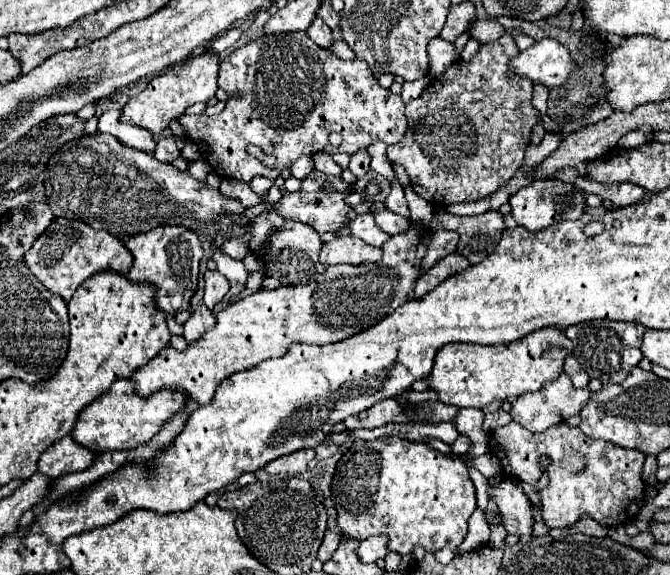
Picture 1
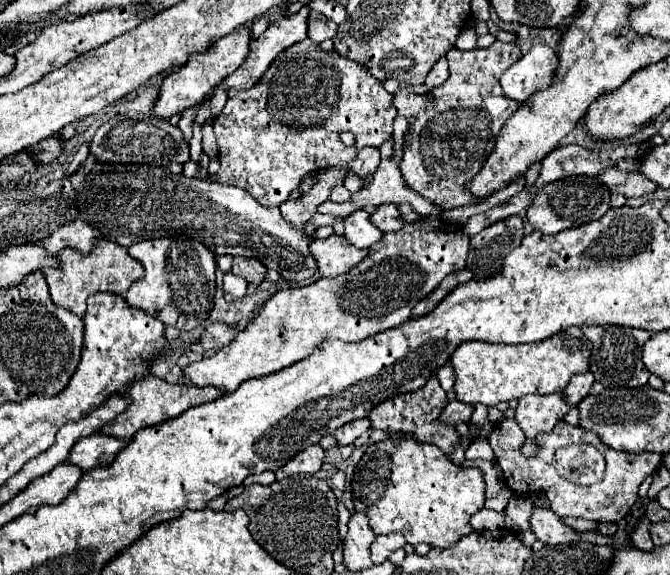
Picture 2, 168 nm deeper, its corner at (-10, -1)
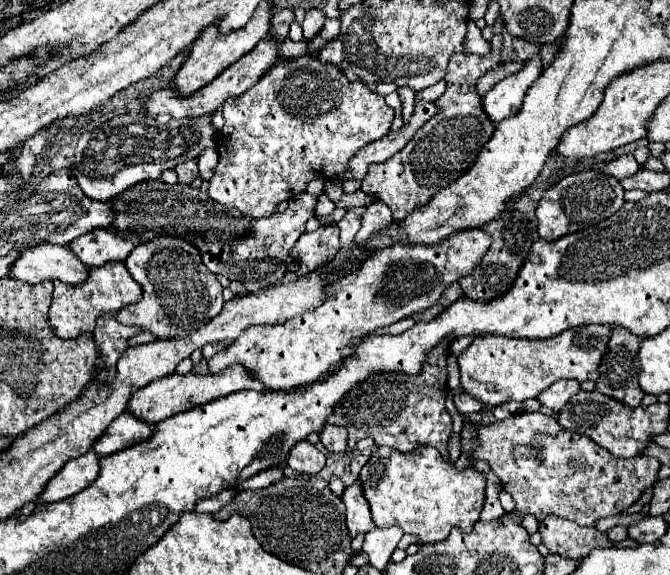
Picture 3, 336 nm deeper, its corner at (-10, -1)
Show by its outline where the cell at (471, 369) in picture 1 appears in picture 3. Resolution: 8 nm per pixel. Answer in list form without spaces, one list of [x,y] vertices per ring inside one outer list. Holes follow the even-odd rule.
[[[580,325],[572,327],[552,339],[512,339],[500,335],[476,337],[468,349],[458,357],[460,385],[474,399],[484,405],[500,405],[504,401],[526,401],[538,397],[558,379],[596,381],[598,363],[606,351],[610,327]]]

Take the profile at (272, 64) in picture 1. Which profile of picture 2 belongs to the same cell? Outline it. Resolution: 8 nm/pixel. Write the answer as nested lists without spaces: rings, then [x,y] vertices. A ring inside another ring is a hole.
[[[304,39],[282,51],[282,55],[278,55],[278,59],[274,59],[268,67],[262,81],[258,81],[252,89],[228,91],[228,103],[212,123],[218,137],[220,161],[216,181],[246,189],[264,207],[278,207],[290,197],[306,175],[326,167],[350,163],[362,147],[380,147],[388,141],[392,137],[394,117],[396,107],[392,103],[392,95],[362,65],[340,57],[336,51],[322,51],[318,43]],[[340,131],[354,133],[356,145],[346,147],[340,141]]]

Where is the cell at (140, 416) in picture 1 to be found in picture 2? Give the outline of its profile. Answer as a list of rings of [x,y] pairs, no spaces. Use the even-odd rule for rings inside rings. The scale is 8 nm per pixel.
[[[146,375],[142,381],[134,381],[128,385],[126,395],[132,399],[132,405],[120,415],[116,417],[116,421],[104,425],[100,431],[106,435],[114,435],[114,437],[122,437],[122,439],[132,439],[136,435],[136,431],[140,431],[146,425],[156,425],[162,423],[166,419],[174,419],[178,415],[182,415],[186,409],[214,401],[218,397],[222,397],[226,391],[218,391],[218,387],[196,387],[196,385],[176,385],[176,383],[168,383],[160,377],[154,375]]]

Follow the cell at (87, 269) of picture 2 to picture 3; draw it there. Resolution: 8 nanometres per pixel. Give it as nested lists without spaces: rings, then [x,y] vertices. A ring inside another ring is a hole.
[[[108,261],[102,267],[90,267],[86,283],[66,285],[62,281],[54,281],[54,295],[52,295],[52,307],[48,319],[58,337],[72,339],[82,333],[92,333],[98,315],[118,313],[124,305],[138,301],[140,295],[142,295],[142,287],[134,283],[126,265],[122,261]]]

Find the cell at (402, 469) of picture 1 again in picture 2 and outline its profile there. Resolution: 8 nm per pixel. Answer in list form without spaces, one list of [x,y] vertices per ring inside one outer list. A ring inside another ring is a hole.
[[[414,439],[372,443],[354,471],[352,497],[356,511],[368,511],[370,527],[376,535],[400,531],[406,537],[406,543],[412,547],[418,543],[428,543],[430,547],[450,547],[464,535],[470,535],[470,517],[484,507],[486,499],[484,477],[478,467],[454,465],[438,447],[430,443],[418,443]]]

